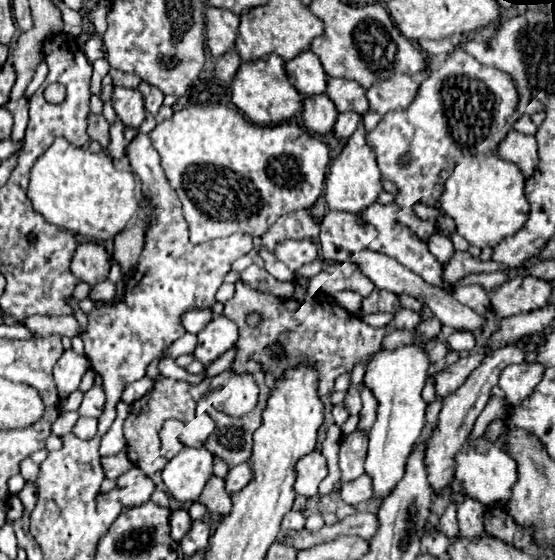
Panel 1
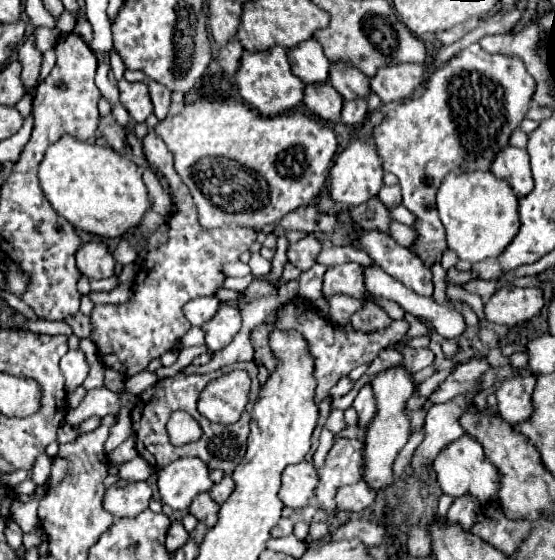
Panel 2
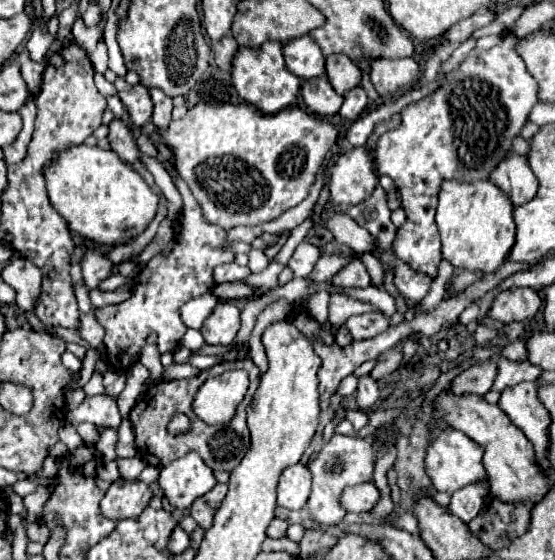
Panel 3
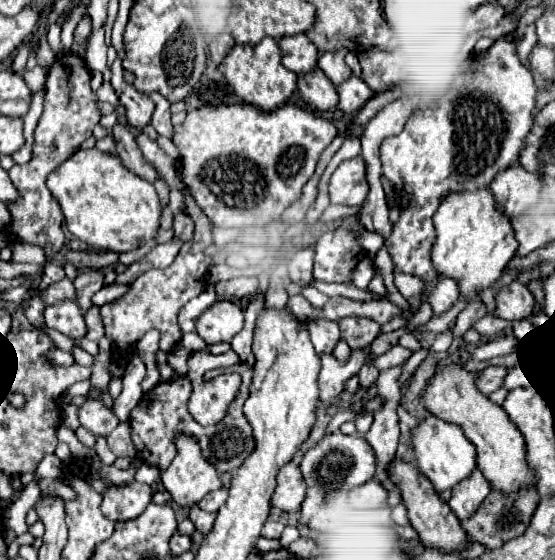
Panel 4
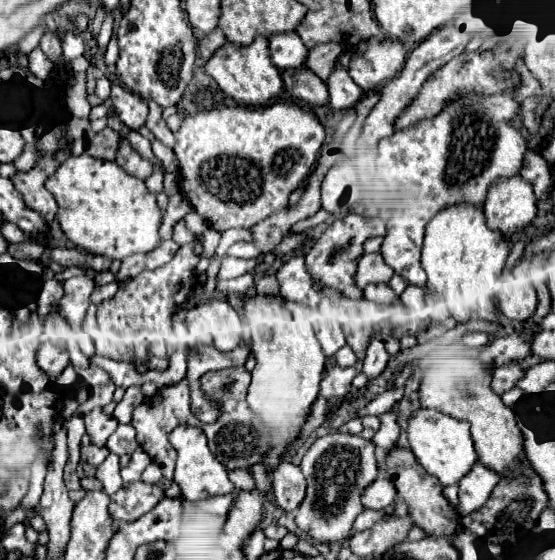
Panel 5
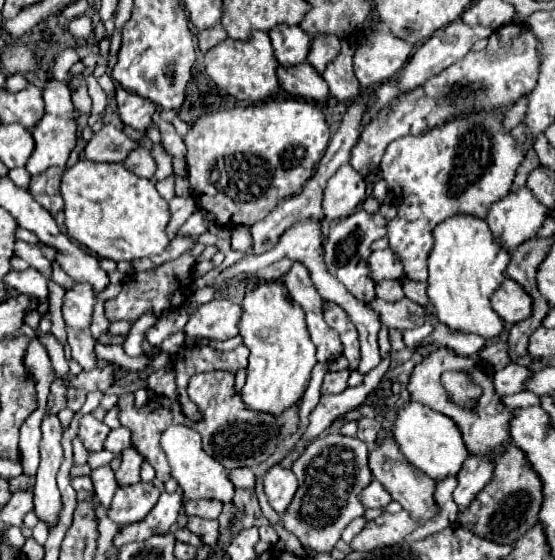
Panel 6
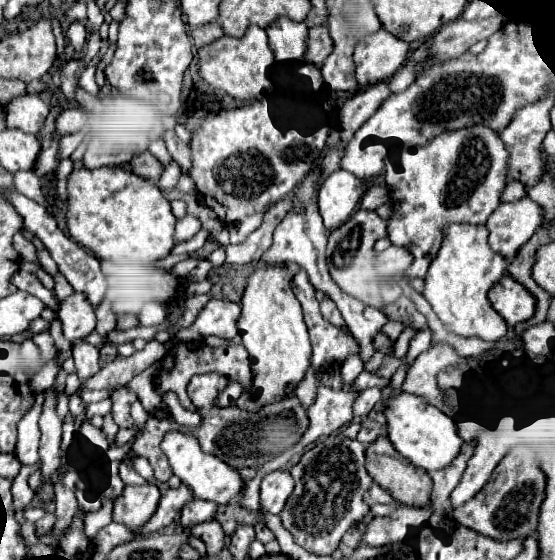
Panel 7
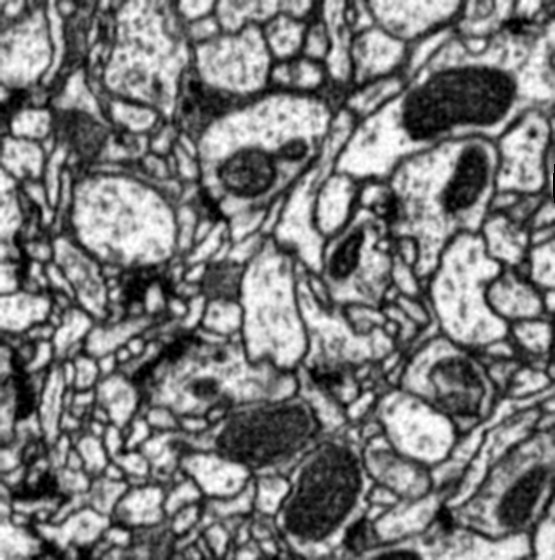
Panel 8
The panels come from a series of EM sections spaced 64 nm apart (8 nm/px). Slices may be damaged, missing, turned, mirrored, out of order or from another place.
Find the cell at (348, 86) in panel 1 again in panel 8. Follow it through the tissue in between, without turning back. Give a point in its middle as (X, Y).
(316, 45)

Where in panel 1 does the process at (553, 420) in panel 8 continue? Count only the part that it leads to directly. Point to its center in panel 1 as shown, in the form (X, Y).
(518, 381)

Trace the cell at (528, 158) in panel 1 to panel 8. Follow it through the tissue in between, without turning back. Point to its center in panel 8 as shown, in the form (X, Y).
(507, 240)

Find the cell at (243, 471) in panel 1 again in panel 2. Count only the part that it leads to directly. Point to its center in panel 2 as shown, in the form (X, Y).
(220, 492)

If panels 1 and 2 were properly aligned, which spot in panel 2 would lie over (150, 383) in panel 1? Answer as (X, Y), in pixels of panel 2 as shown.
(158, 375)

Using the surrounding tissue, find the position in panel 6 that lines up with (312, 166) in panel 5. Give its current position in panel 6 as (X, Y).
(317, 165)

